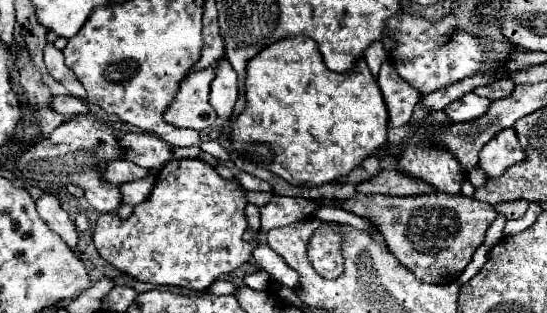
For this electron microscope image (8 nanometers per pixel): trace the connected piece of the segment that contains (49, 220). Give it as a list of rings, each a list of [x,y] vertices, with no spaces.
[[[45,193],[37,201],[37,213],[47,223],[47,227],[53,233],[57,233],[69,247],[75,247],[77,245],[77,227],[69,219],[69,215],[61,209],[59,201],[51,193]]]

